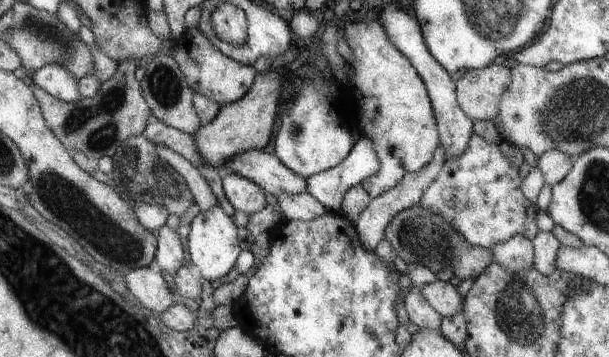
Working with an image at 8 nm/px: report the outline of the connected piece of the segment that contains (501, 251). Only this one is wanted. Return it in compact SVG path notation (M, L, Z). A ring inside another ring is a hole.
M516 234L508 242L498 242L491 248L493 262L498 262L510 272L526 270L533 266L536 260L536 251L533 241L524 238L522 234Z

